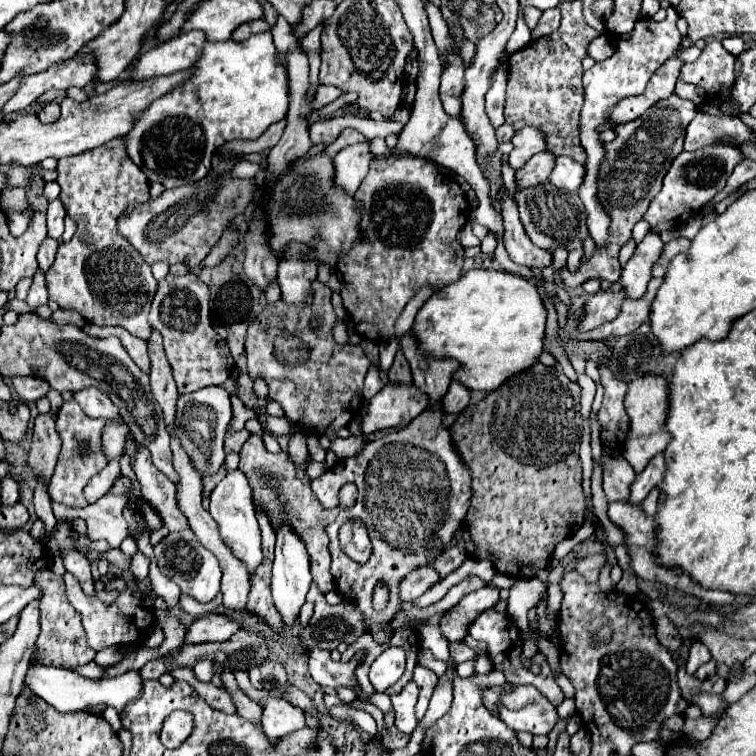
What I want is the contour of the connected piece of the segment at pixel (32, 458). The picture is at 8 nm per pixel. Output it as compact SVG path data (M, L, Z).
M38 414L32 428L32 446L28 452L28 466L34 470L36 478L44 478L50 484L56 458L60 452L60 436L54 428L54 414Z

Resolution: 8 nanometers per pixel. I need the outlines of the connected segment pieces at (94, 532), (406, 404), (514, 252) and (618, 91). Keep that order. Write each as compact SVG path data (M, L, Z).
M106 494L96 504L90 504L82 510L66 508L64 504L58 504L54 500L52 510L58 520L84 520L88 526L90 538L104 538L112 548L120 548L122 540L130 536L128 522L124 518L124 508L128 504L128 496L122 494Z
M386 384L386 388L370 400L368 412L364 414L360 428L364 436L368 436L378 430L406 426L420 412L422 412L422 396L418 396L418 390L414 386L390 388L390 384Z
M504 196L502 202L502 218L504 218L504 246L512 258L512 262L528 266L528 268L546 268L552 266L552 254L534 246L522 228L518 218L518 208L512 196Z
M668 8L668 16L662 22L654 22L652 18L644 18L640 22L636 22L634 30L626 36L616 38L616 54L612 54L610 58L596 62L590 70L584 72L584 92L586 92L586 100L580 112L580 144L584 146L588 160L586 160L586 176L584 182L578 188L578 196L584 204L586 210L586 226L590 236L594 238L596 246L606 244L608 234L608 216L606 212L602 212L598 198L594 196L596 190L596 174L598 174L598 164L602 160L602 142L598 140L598 132L596 126L602 126L606 122L606 108L610 108L610 104L618 104L618 100L622 100L622 96L636 96L638 92L642 92L642 88L646 88L650 76L674 54L674 50L680 46L680 32L676 28L676 18L678 12L674 8Z

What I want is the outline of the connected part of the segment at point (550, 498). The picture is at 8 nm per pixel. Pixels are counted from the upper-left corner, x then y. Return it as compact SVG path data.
M534 364L514 376L510 376L498 390L490 392L484 400L480 400L474 406L468 406L458 418L456 422L450 426L450 436L454 442L456 452L460 454L462 462L468 466L470 474L472 474L472 504L470 510L466 514L464 520L464 538L472 540L472 550L474 550L474 558L478 560L490 560L492 566L500 572L500 574L508 574L514 578L532 578L538 570L546 568L550 562L550 556L554 552L554 546L558 542L562 542L564 538L570 536L570 532L574 532L578 526L582 526L584 522L584 510L586 510L586 502L584 502L584 492L582 492L582 464L578 458L578 446L580 446L580 436L582 436L582 418L580 418L580 386L570 382L560 366L544 366L544 364Z

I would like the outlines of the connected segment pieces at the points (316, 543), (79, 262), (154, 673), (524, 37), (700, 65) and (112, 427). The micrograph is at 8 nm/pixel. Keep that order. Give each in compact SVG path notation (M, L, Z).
M252 434L240 450L240 470L244 472L244 476L252 486L254 506L258 506L268 516L274 532L278 532L282 526L290 526L294 534L306 544L306 550L310 554L312 578L318 584L318 590L326 594L334 588L334 578L330 574L330 550L328 550L328 536L324 528L336 518L338 512L320 506L318 498L310 490L310 478L306 474L306 466L308 464L294 466L288 452L278 452L278 454L268 452L264 448L262 438L256 434Z
M114 138L98 148L86 150L78 156L62 158L58 162L58 184L62 188L60 200L66 204L68 216L78 222L78 230L70 242L60 244L58 254L50 270L46 272L46 288L48 298L54 300L60 308L76 310L84 320L96 326L122 326L132 336L148 340L150 338L150 324L148 324L148 312L150 302L156 294L156 280L152 276L150 264L144 262L144 258L138 254L138 250L118 232L116 224L118 218L124 214L124 210L134 202L148 202L148 180L140 172L138 166L126 156L124 140Z
M161 657L145 664L141 669L141 676L144 680L158 679L162 674L166 672L166 658Z
M520 16L520 18L518 18L518 22L516 22L516 30L514 30L514 34L510 36L510 40L508 40L508 44L506 44L506 52L508 52L508 54L512 54L514 50L524 48L530 40L532 40L532 38L530 38L530 28L526 26L524 18Z
M708 40L700 58L680 68L680 80L700 86L706 92L718 92L734 84L734 56L718 40Z
M122 418L120 420L106 420L102 442L104 442L104 452L110 456L110 460L122 454L128 432L130 430Z

